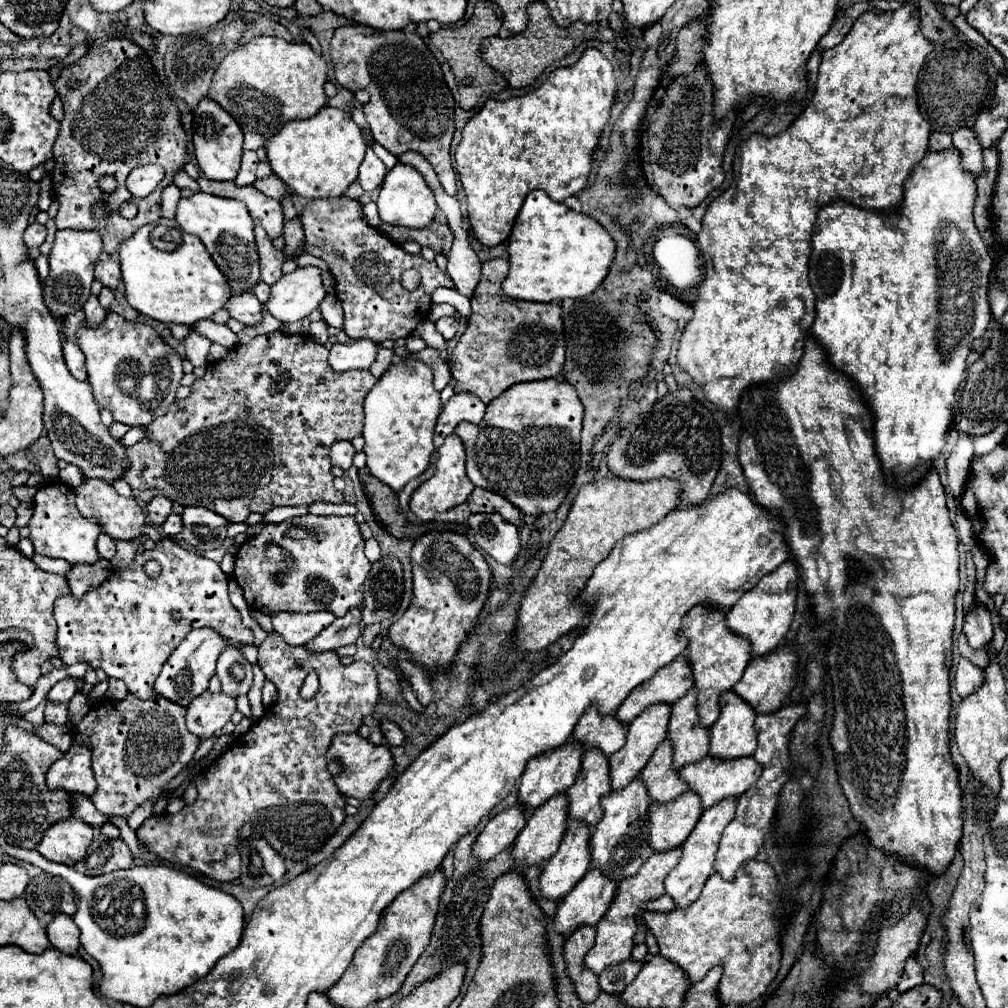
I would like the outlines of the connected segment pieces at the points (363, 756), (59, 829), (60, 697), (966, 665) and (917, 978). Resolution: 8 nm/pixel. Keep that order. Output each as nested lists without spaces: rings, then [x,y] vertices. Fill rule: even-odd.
[[[357,733],[337,735],[331,741],[331,747],[327,751],[327,769],[333,775],[333,781],[343,795],[363,801],[363,799],[373,797],[379,783],[383,779],[387,779],[387,775],[393,771],[393,755],[391,755],[389,747],[373,745],[369,739],[365,739]]]
[[[69,817],[51,825],[45,831],[41,843],[37,845],[37,851],[49,861],[75,865],[87,853],[91,839],[93,839],[93,827],[81,819]]]
[[[69,677],[61,679],[47,693],[47,701],[51,701],[51,703],[69,703],[71,697],[75,695],[75,691],[77,691],[77,687],[75,687],[73,679],[69,679]]]
[[[961,659],[957,665],[957,673],[955,673],[955,689],[959,693],[959,697],[969,697],[971,693],[975,693],[981,683],[983,683],[983,669],[969,663],[967,659]]]
[[[909,957],[907,963],[905,963],[901,981],[897,983],[897,991],[905,993],[905,991],[909,991],[909,989],[913,989],[913,987],[917,987],[921,983],[923,983],[923,967],[913,957]]]

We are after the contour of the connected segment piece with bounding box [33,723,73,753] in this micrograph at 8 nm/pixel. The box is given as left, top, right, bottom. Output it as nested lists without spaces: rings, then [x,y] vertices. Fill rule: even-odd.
[[[45,723],[43,727],[33,729],[33,731],[35,731],[37,735],[41,735],[47,743],[51,743],[53,747],[57,747],[59,751],[63,751],[63,753],[69,751],[69,745],[71,745],[71,731],[73,731],[71,725],[57,727],[57,725],[49,725],[49,723]]]

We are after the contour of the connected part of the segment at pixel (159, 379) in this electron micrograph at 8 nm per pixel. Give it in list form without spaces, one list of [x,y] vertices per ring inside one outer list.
[[[107,311],[101,325],[81,325],[77,329],[77,343],[85,353],[87,381],[93,387],[93,397],[101,409],[111,411],[115,421],[129,427],[149,425],[169,411],[175,401],[175,391],[181,385],[183,359],[153,327],[125,321],[115,311]]]

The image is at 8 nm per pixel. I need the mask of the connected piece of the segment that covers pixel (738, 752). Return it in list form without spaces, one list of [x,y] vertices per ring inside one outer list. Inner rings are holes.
[[[731,691],[719,697],[719,711],[719,719],[709,729],[709,757],[723,761],[751,757],[757,747],[757,735],[753,729],[755,711]]]

